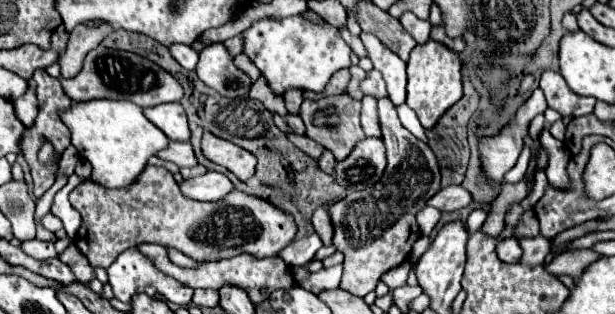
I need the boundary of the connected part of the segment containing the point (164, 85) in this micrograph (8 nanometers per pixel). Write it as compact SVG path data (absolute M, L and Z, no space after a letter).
M104 46L94 48L78 76L60 80L64 92L70 96L74 102L86 102L86 100L96 100L96 98L110 98L110 100L130 100L142 108L148 106L158 106L162 102L180 102L184 96L182 86L172 74L166 74L166 70L154 66L150 60L132 54L132 52L122 52L122 50L110 50Z

